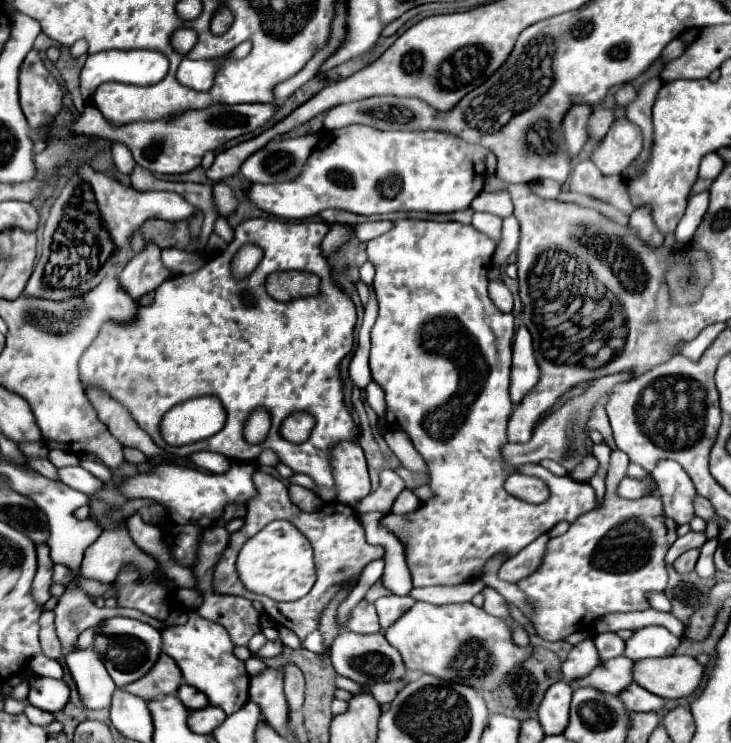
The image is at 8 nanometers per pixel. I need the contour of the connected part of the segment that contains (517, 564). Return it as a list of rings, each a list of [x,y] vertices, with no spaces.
[[[542,534],[540,538],[536,538],[532,544],[528,544],[524,550],[520,550],[518,554],[510,556],[498,570],[498,578],[506,580],[506,582],[518,582],[526,576],[530,576],[538,564],[542,562],[544,550],[546,550],[546,542],[548,542],[548,534]]]

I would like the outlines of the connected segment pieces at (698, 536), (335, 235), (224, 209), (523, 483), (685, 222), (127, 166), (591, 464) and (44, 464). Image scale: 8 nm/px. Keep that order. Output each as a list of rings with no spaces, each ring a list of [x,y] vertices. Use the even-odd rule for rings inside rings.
[[[692,530],[690,534],[678,538],[678,540],[672,544],[672,548],[670,548],[668,554],[666,554],[666,562],[672,564],[680,554],[684,554],[684,552],[690,550],[690,548],[700,548],[704,542],[706,542],[706,532],[694,532],[694,530]]]
[[[332,226],[330,232],[326,234],[324,242],[322,242],[322,250],[324,250],[324,256],[330,256],[340,244],[344,244],[348,240],[348,230],[344,226]]]
[[[219,182],[213,186],[213,198],[217,212],[222,216],[228,216],[236,208],[236,198],[231,188],[224,184],[224,182]]]
[[[519,475],[508,477],[508,480],[504,482],[504,488],[508,494],[512,494],[520,500],[526,500],[530,504],[540,504],[550,496],[547,486],[541,480],[536,477],[526,475],[520,477]]]
[[[700,192],[688,198],[688,208],[686,214],[682,216],[678,228],[676,228],[676,240],[686,246],[692,242],[692,236],[696,232],[696,228],[700,226],[704,214],[708,210],[708,192]]]
[[[112,142],[112,160],[116,164],[116,168],[122,172],[122,174],[130,174],[132,168],[134,168],[134,158],[130,154],[130,150],[126,150],[126,146],[120,146],[118,142]]]
[[[588,454],[588,456],[572,470],[572,478],[574,478],[576,482],[588,482],[590,478],[594,478],[596,472],[598,472],[598,460],[596,460],[596,456]]]
[[[28,458],[28,462],[30,462],[30,466],[32,466],[38,474],[42,474],[42,476],[46,476],[46,478],[50,478],[50,480],[60,480],[60,478],[58,478],[58,468],[56,468],[50,460],[44,460],[44,458]]]

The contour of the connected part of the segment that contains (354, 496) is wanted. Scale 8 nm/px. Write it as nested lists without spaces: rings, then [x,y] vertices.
[[[340,442],[332,448],[334,480],[338,484],[338,500],[342,504],[354,504],[370,494],[370,478],[366,458],[356,442]]]

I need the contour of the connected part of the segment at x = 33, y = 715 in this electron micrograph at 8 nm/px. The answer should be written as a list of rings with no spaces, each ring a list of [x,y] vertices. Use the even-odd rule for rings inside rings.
[[[30,704],[26,706],[24,714],[28,716],[28,720],[30,720],[32,724],[38,724],[38,726],[48,726],[48,724],[54,720],[54,714],[50,714],[50,712],[44,712],[44,710],[38,710],[38,708],[30,706]]]

